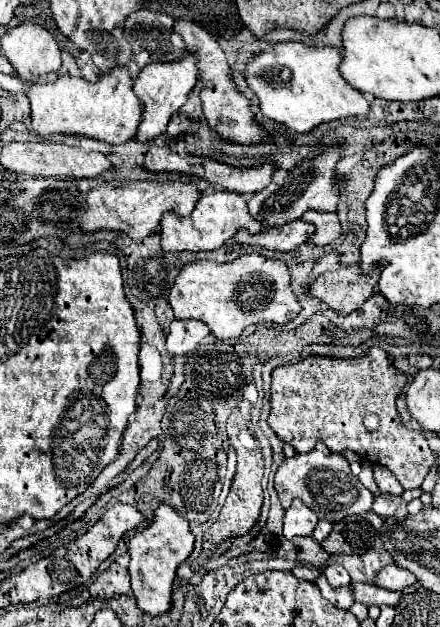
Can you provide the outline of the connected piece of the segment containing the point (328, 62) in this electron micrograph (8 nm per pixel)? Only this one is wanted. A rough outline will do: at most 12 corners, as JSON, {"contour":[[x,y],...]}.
{"contour":[[268,42],[246,62],[260,112],[294,132],[368,114],[340,50]]}

